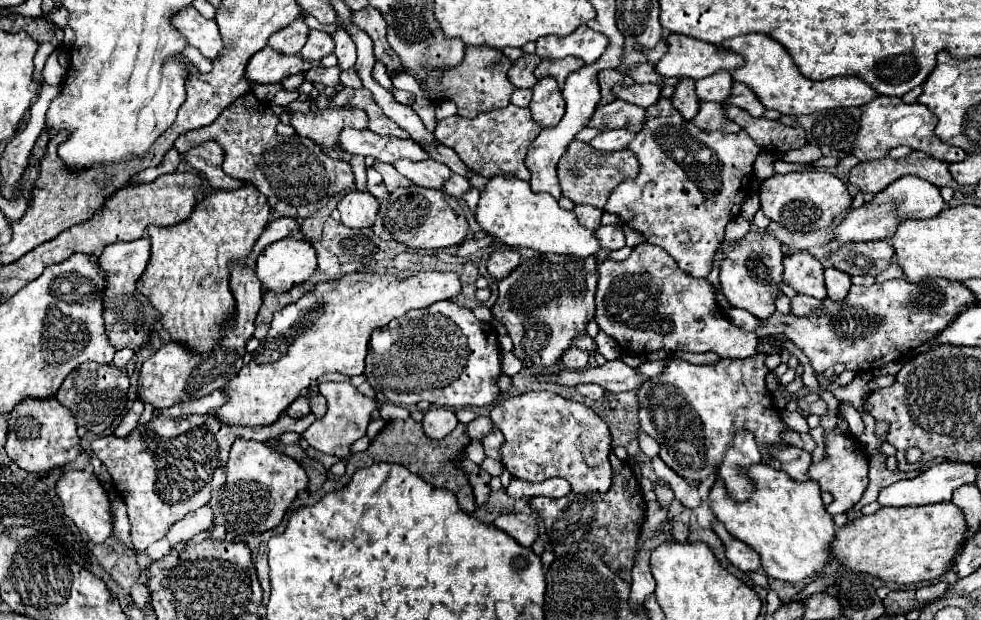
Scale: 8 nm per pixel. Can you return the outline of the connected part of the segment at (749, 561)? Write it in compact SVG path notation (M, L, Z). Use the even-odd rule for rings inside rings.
M718 522L718 524L714 526L714 530L716 530L716 534L720 536L720 540L722 540L724 546L726 546L726 556L728 556L728 560L730 560L736 568L740 568L742 572L756 572L756 570L760 568L760 556L758 556L750 546L746 546L746 544L740 542L738 538L734 538L734 536L724 528L722 522Z

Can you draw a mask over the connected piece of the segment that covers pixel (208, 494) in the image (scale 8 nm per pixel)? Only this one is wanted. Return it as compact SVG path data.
M310 412L304 418L288 418L280 416L274 426L234 426L218 420L214 414L194 414L194 416L184 416L184 418L168 418L162 414L156 414L148 424L138 424L126 438L114 438L114 436L100 436L98 440L92 442L92 452L100 458L100 462L108 468L108 472L114 478L114 484L118 492L122 494L126 506L128 506L128 518L130 518L130 538L136 550L146 550L152 542L164 538L180 518L184 518L188 512L198 510L200 506L206 506L212 498L212 490L224 484L226 478L226 462L230 454L230 446L238 436L244 438L258 438L258 436L268 436L268 438L258 438L258 440L270 440L278 438L284 432L296 432L304 434L306 428L316 420L316 416Z

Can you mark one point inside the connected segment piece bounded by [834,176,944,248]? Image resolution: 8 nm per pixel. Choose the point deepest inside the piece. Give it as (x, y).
(913, 197)

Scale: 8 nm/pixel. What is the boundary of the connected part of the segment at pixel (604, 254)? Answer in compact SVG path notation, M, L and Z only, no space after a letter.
M601 226L596 232L596 238L602 246L602 250L598 252L597 265L603 263L612 251L619 250L625 246L625 237L622 226Z

